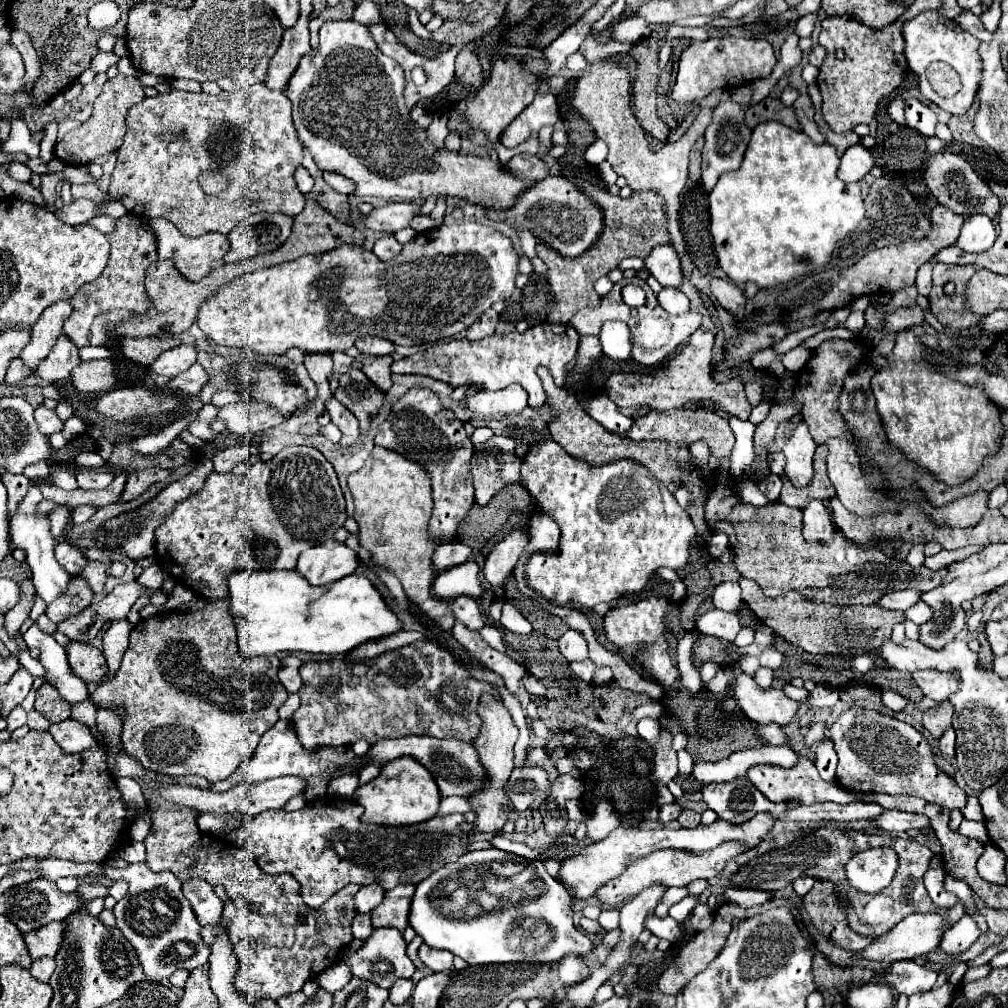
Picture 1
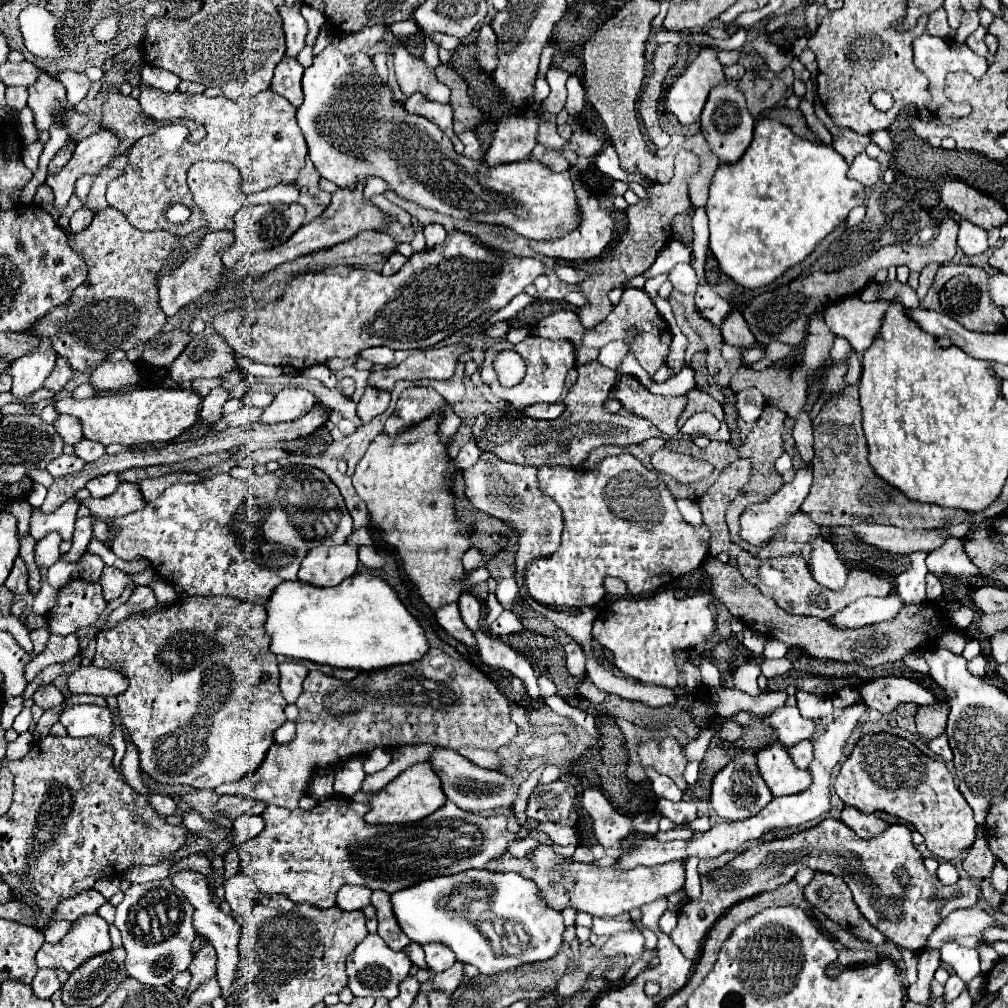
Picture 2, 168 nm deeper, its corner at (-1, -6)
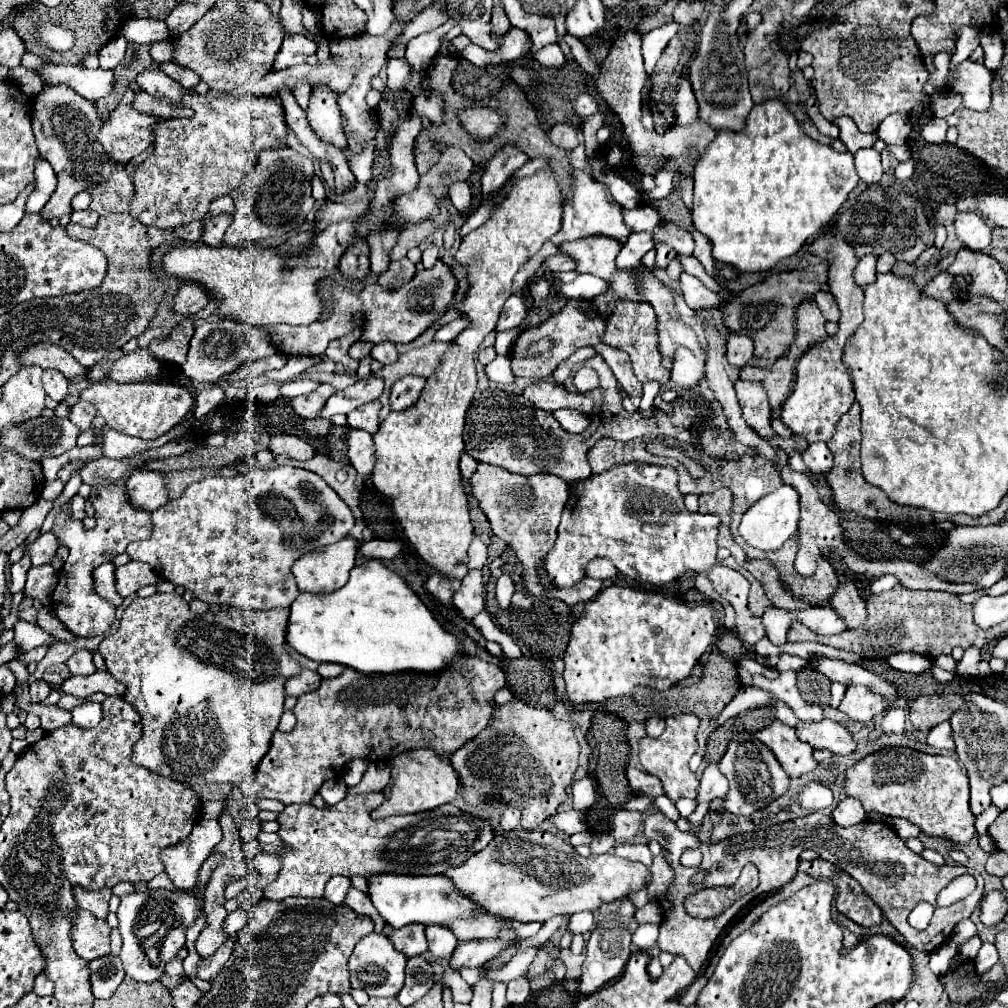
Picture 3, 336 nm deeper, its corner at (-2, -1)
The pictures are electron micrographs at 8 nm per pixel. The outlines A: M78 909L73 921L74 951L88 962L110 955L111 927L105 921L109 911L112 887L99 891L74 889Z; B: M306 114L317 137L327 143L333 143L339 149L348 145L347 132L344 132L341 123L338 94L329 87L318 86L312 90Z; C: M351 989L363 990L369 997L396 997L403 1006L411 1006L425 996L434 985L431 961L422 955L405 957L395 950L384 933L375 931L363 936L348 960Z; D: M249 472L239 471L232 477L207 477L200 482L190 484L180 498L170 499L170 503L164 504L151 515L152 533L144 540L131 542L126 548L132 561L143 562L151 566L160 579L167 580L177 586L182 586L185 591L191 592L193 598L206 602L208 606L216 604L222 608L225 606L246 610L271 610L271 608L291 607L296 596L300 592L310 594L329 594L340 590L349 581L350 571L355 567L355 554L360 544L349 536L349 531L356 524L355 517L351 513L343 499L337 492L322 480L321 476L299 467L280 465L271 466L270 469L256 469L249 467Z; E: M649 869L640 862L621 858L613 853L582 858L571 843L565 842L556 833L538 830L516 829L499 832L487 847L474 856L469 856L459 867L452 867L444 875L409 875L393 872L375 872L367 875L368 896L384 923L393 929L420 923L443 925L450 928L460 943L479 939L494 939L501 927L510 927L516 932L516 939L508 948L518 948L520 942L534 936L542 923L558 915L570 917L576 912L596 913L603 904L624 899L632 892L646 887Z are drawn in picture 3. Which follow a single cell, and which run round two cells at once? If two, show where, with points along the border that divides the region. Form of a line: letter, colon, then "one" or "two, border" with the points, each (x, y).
A: two, border (78, 909), (84, 909), (96, 917), (104, 919)
B: one
C: two, border (408, 957), (403, 971), (403, 984), (395, 996)
D: two, border (348, 536), (319, 549), (307, 551), (292, 564), (291, 573), (300, 591)
E: two, border (444, 874), (464, 895), (490, 915), (516, 919), (522, 922), (536, 920), (541, 923)

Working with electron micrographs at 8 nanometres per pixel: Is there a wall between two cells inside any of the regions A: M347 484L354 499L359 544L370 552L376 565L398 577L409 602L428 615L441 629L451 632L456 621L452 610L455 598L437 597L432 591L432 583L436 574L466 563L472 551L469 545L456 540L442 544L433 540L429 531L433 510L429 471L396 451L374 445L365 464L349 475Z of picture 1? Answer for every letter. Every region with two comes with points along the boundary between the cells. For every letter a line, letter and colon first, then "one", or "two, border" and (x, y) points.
A: two, border (440, 544), (431, 557), (435, 574)

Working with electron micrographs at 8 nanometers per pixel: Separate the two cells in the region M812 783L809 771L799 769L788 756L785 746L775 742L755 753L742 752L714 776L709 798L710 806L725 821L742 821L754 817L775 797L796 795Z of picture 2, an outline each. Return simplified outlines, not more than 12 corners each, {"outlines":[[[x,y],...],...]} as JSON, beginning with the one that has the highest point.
{"outlines":[[[780,742],[758,752],[756,766],[773,798],[812,783]],[[756,754],[714,776],[709,803],[722,819],[754,817],[772,799]]]}

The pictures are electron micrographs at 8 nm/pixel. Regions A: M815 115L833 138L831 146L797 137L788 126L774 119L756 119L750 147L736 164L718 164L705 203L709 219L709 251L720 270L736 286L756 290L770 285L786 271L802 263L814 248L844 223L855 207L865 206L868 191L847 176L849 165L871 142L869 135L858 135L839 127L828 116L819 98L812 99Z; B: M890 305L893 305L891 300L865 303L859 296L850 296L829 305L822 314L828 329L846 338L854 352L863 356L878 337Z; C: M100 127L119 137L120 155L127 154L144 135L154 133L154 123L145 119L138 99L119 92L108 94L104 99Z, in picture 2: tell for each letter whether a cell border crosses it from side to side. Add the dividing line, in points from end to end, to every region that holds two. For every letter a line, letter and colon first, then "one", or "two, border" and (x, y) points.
A: two, border (831, 145), (840, 155), (848, 165)
B: one
C: one

